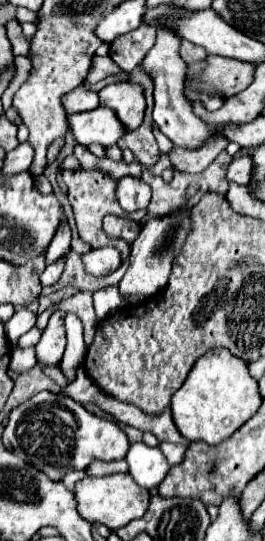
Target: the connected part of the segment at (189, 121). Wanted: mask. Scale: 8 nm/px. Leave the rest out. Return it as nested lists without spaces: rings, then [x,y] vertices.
[[[157,29],[157,43],[147,53],[147,57],[141,61],[141,69],[151,75],[155,85],[155,109],[153,109],[153,121],[159,125],[159,129],[179,147],[199,147],[211,133],[211,127],[205,125],[191,109],[191,101],[187,101],[183,87],[185,87],[185,71],[187,63],[179,55],[181,49],[181,37],[175,37],[171,29]]]

